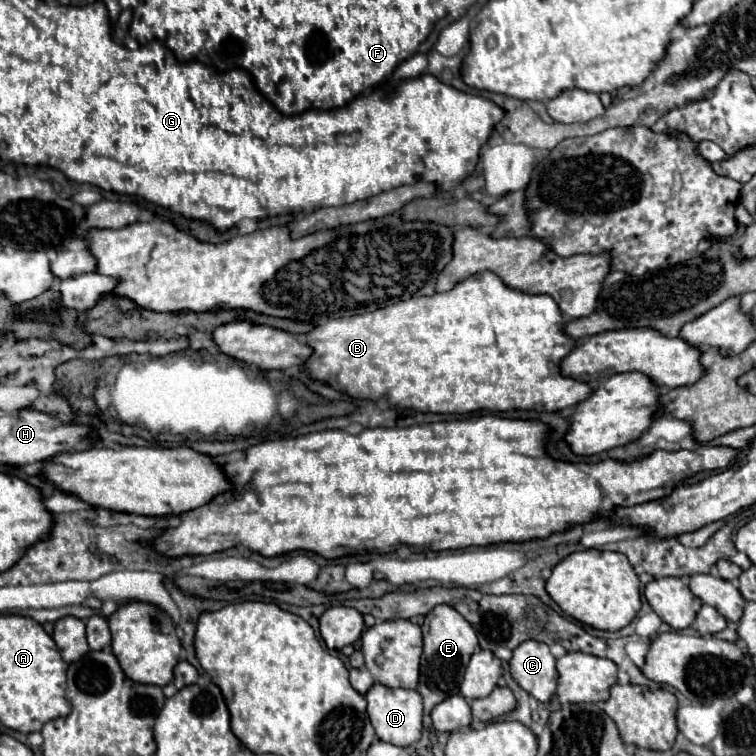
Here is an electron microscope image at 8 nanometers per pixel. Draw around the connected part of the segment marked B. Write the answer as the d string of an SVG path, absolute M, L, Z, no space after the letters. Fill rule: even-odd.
M492 271L476 273L476 275L468 277L468 281L462 281L460 285L456 285L456 289L446 291L446 293L434 293L430 297L412 297L408 301L398 301L394 305L376 309L366 315L332 319L324 325L318 325L314 331L306 333L302 339L314 349L312 357L306 361L306 367L314 379L330 383L334 389L348 393L356 399L374 399L374 401L386 399L386 401L392 401L398 407L406 407L406 409L418 409L418 411L430 411L430 413L470 413L470 411L480 411L480 409L488 409L488 411L510 411L510 409L560 411L560 409L582 403L594 391L590 387L590 383L574 381L570 377L564 377L560 371L562 359L578 345L578 341L564 333L564 315L560 313L556 301L550 295L532 295L532 293L512 289Z

